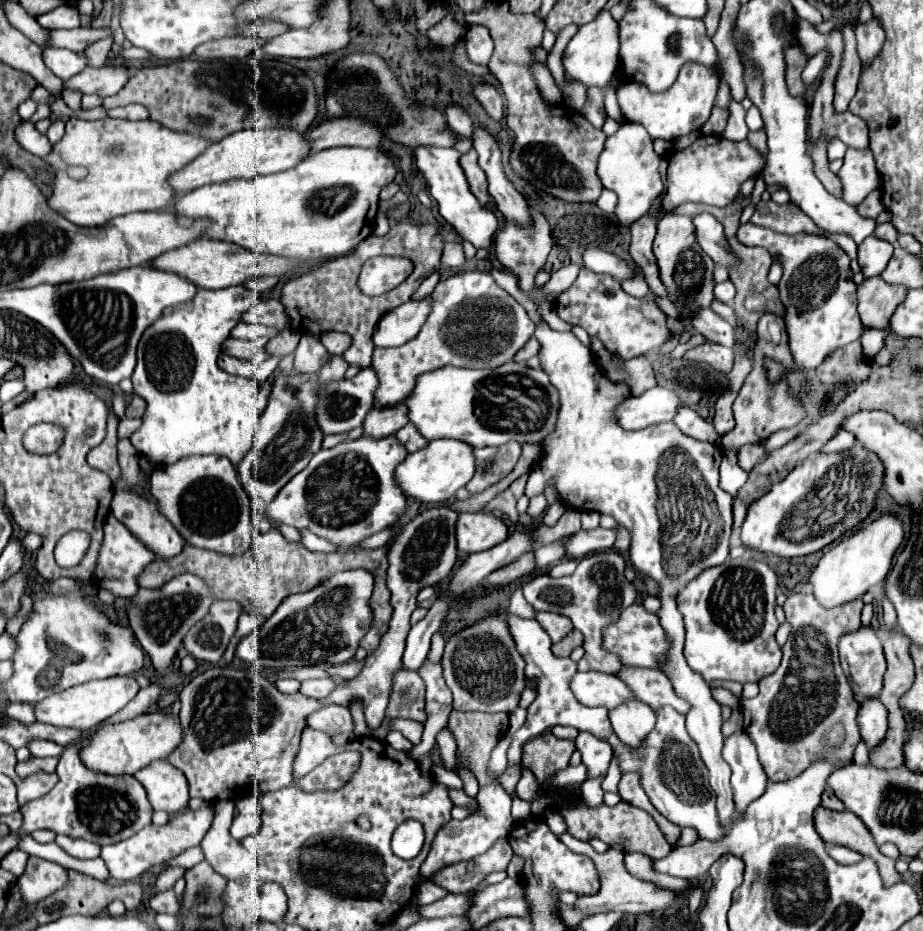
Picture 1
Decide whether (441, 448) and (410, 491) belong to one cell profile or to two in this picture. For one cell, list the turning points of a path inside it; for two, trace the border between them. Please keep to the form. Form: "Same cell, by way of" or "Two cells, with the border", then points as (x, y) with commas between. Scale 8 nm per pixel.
Same cell, by way of (439, 478)

